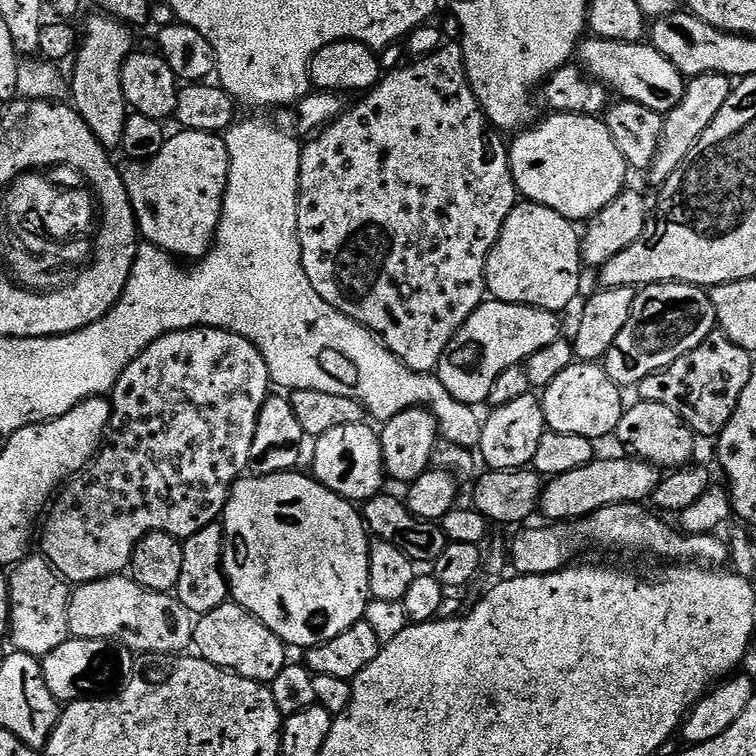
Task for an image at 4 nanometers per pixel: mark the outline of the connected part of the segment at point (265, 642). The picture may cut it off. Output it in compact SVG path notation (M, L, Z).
M226 602L214 610L203 613L195 621L192 629L192 644L195 651L206 662L224 668L226 671L233 672L234 675L247 680L257 680L259 684L265 686L271 685L272 680L278 678L278 674L282 674L284 665L290 660L289 649L284 641L278 638L278 634L274 634L261 620L254 618L254 614L250 614L244 607L235 602Z

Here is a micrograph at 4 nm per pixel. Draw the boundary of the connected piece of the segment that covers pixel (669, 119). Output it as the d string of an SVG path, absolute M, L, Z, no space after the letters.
M722 74L693 76L685 83L682 102L678 102L678 106L674 106L674 110L670 110L664 116L662 138L658 142L658 154L654 154L652 167L646 172L646 176L649 176L656 186L664 185L670 178L670 174L674 174L674 170L684 165L690 150L694 150L698 138L706 134L706 126L710 126L710 122L718 118L718 110L726 106L726 98L730 98L733 87L733 77Z

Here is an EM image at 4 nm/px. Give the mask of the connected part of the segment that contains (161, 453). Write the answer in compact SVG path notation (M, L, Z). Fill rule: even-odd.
M187 328L181 332L167 332L165 336L155 340L146 351L138 354L138 358L134 358L134 362L130 362L130 366L126 366L126 370L120 375L115 388L110 393L112 417L100 451L96 453L92 463L71 477L63 485L59 495L55 497L46 516L48 521L44 520L42 524L44 537L41 538L40 544L44 547L42 549L44 559L69 585L89 584L107 576L121 575L131 565L132 552L146 534L165 532L183 542L189 540L194 534L198 534L198 530L217 523L224 515L224 507L228 501L228 495L232 492L232 485L248 472L248 459L254 442L254 429L257 426L258 414L261 412L265 398L270 395L271 386L271 376L265 366L265 359L262 358L262 354L258 353L257 347L241 335L221 328L203 330Z

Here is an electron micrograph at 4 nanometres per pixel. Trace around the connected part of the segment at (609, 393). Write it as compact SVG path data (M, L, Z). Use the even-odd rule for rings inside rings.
M574 362L550 382L550 386L542 389L539 397L544 411L544 422L547 431L558 434L578 434L578 438L586 438L600 442L603 436L612 436L618 422L622 422L626 401L621 385L615 384L606 369L596 362Z

